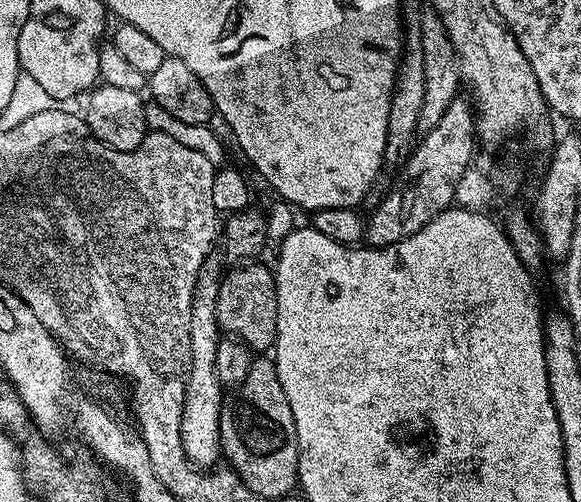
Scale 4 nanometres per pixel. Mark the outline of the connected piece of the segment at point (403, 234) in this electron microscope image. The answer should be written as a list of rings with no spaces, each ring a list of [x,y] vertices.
[[[455,98],[451,105],[447,105],[447,113],[439,117],[439,125],[420,136],[413,152],[400,168],[401,176],[398,177],[397,184],[382,197],[381,204],[373,212],[368,212],[364,242],[371,247],[390,247],[411,237],[411,233],[419,233],[419,229],[423,229],[427,221],[454,206],[459,177],[463,177],[463,173],[471,165],[472,159],[469,158],[473,155],[473,139],[475,140],[475,108],[468,98]]]

